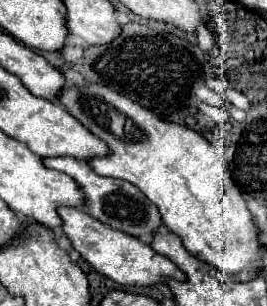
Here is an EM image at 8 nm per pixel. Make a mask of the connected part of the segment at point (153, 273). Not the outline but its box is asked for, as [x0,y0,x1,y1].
[59,206,183,286]

